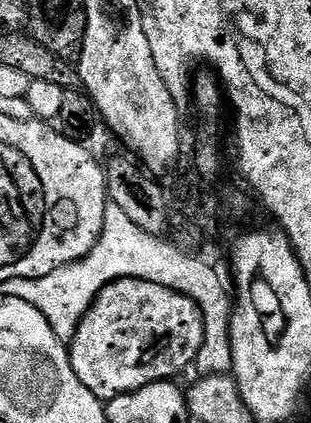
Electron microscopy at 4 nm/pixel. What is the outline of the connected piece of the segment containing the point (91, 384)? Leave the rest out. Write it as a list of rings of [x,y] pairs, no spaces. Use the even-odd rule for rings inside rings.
[[[125,278],[114,280],[99,292],[98,298],[83,316],[75,336],[69,341],[71,365],[77,378],[94,396],[110,402],[124,392],[136,392],[150,384],[170,381],[182,368],[195,364],[195,355],[203,345],[203,315],[185,294],[157,282]]]

